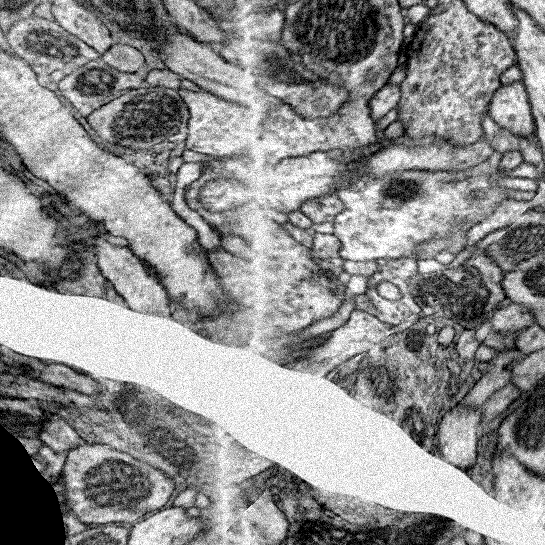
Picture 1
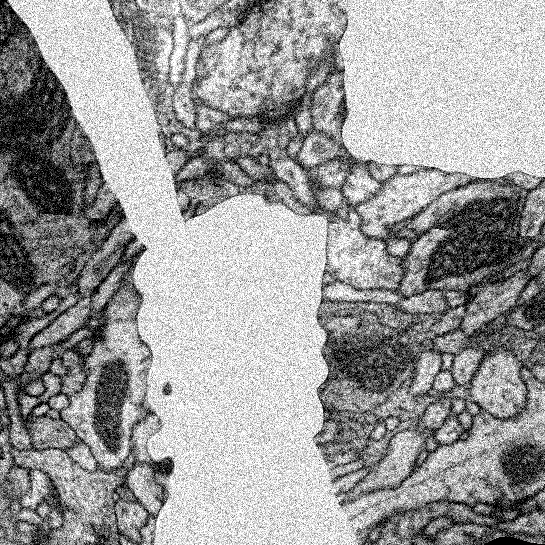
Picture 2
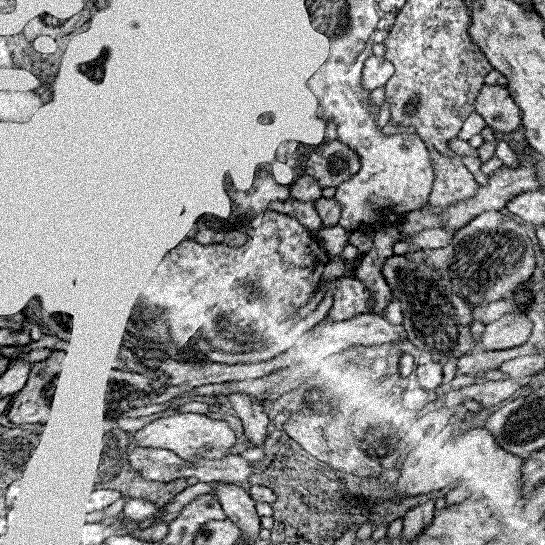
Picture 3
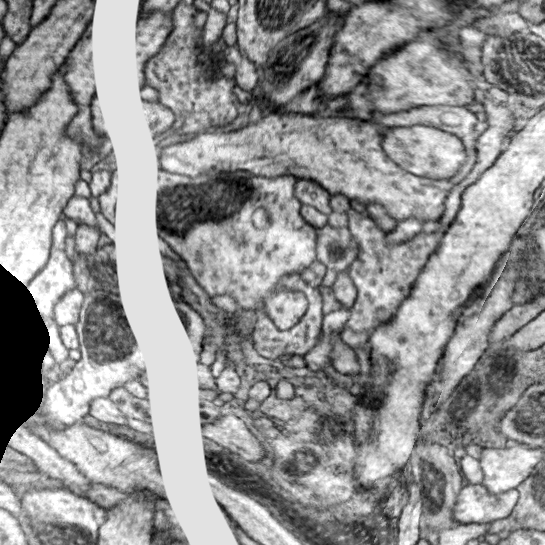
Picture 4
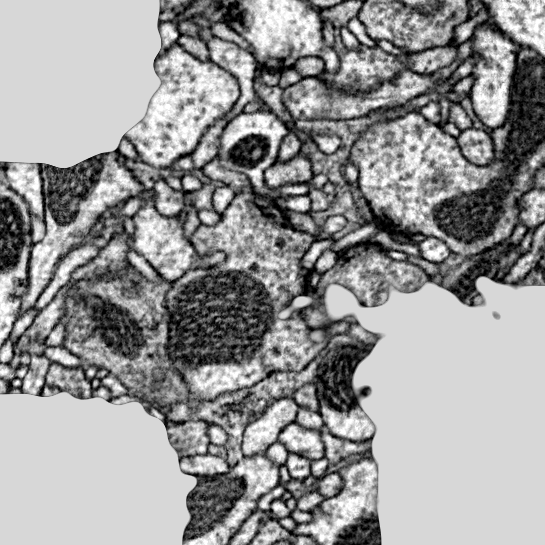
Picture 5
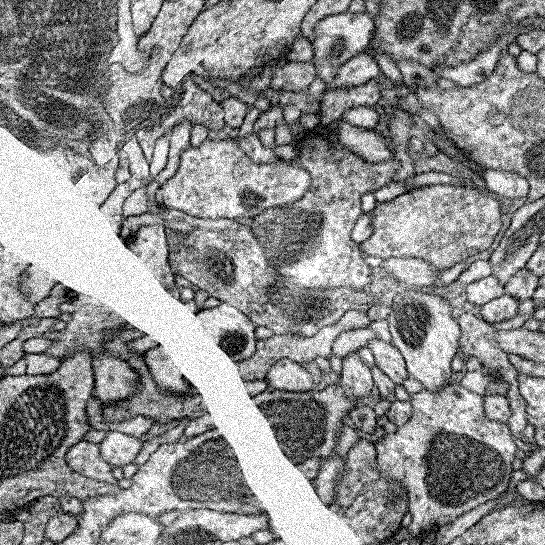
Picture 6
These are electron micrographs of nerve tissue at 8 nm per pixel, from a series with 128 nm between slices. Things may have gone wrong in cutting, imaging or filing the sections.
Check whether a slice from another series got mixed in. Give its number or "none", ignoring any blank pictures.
none

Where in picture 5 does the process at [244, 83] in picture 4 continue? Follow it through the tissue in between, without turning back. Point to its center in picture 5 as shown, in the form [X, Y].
[250, 144]

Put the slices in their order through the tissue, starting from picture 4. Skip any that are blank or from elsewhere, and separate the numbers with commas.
4, 1, 3, 2, 6, 5

